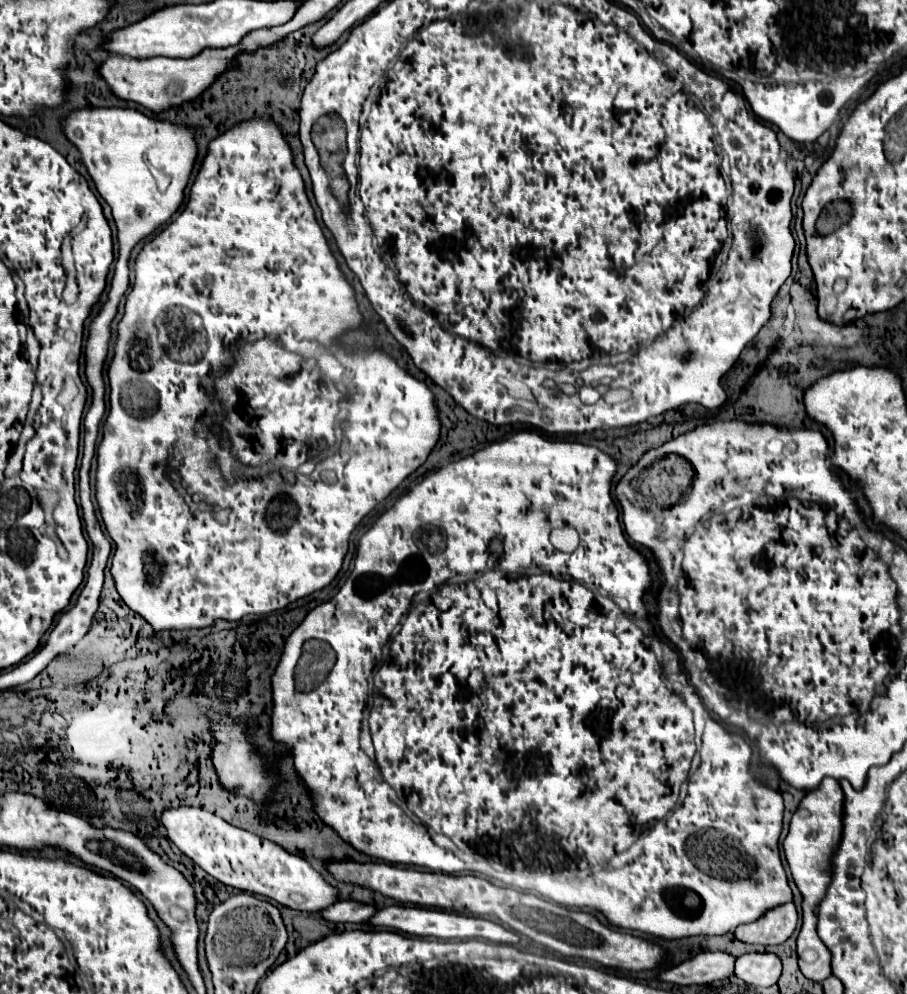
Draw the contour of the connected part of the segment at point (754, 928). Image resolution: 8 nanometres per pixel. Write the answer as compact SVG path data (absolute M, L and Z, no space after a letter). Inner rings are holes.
M784 904L784 908L776 908L776 912L768 912L764 920L756 920L752 924L742 924L734 930L734 938L744 944L762 944L776 946L786 942L796 928L796 908L794 904Z

